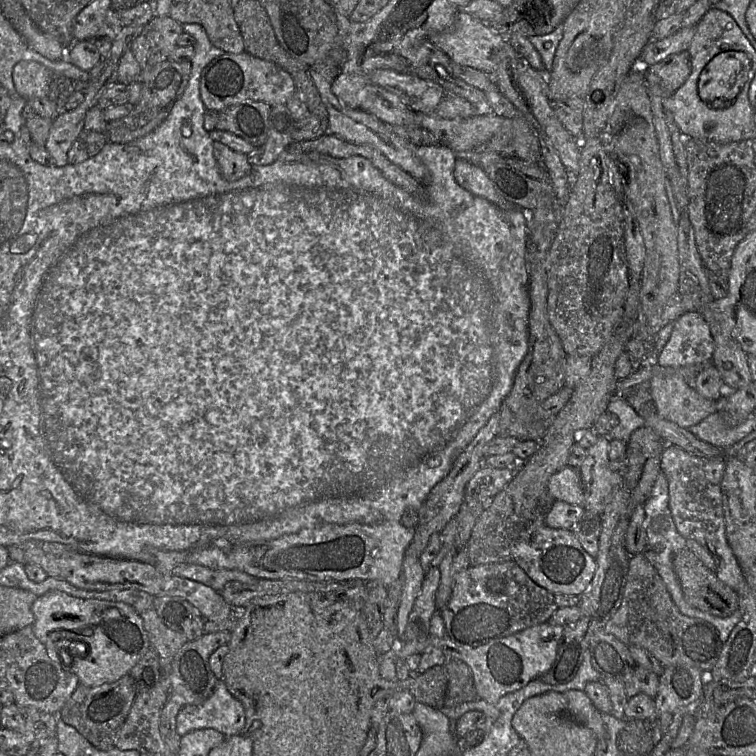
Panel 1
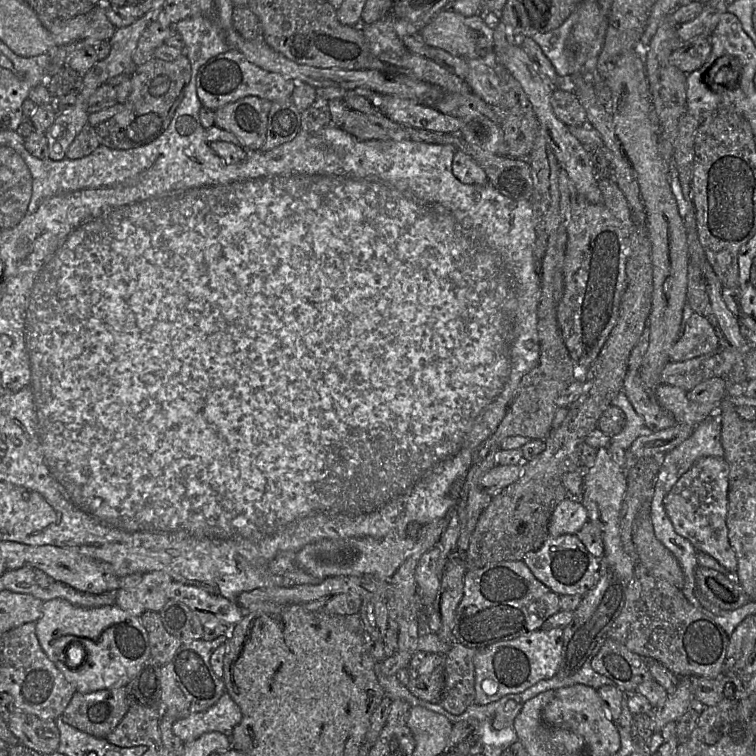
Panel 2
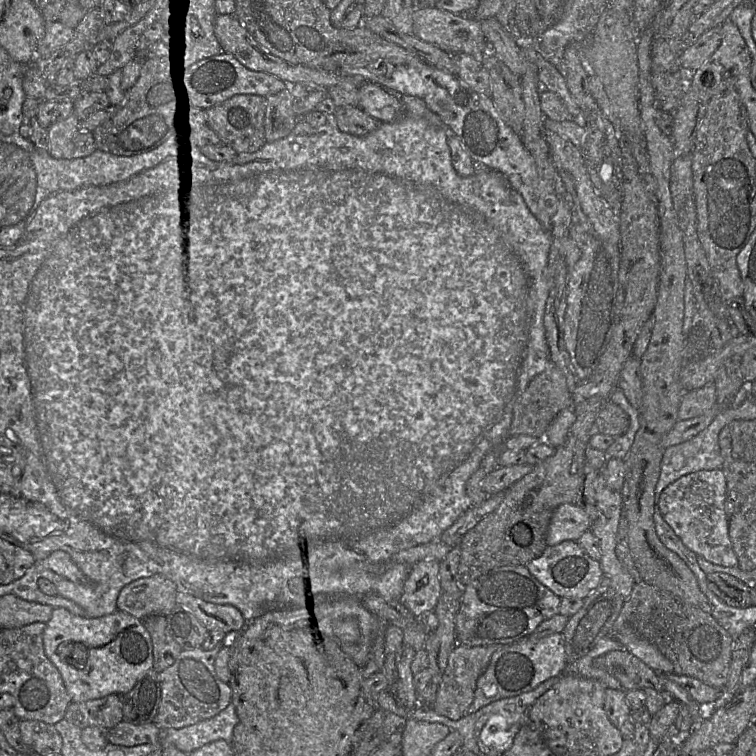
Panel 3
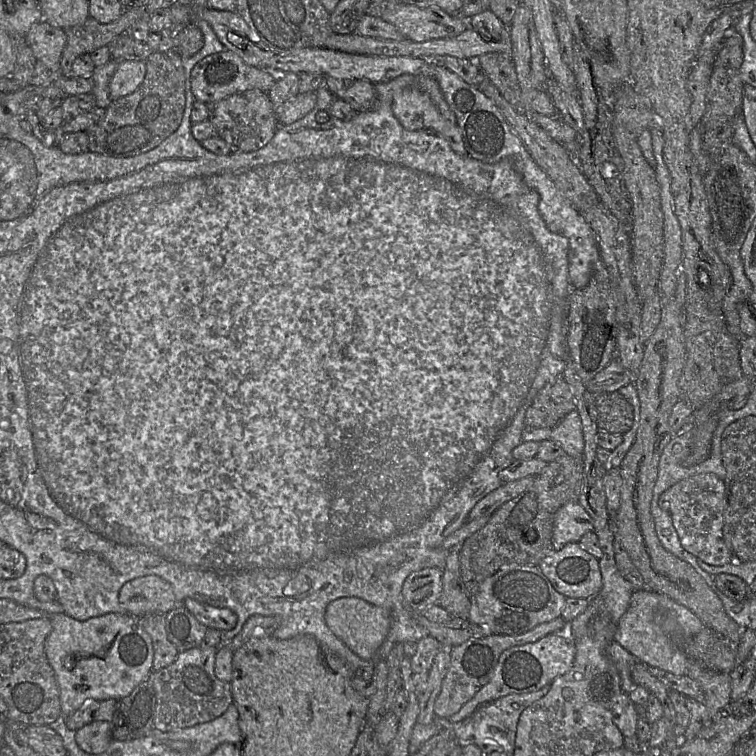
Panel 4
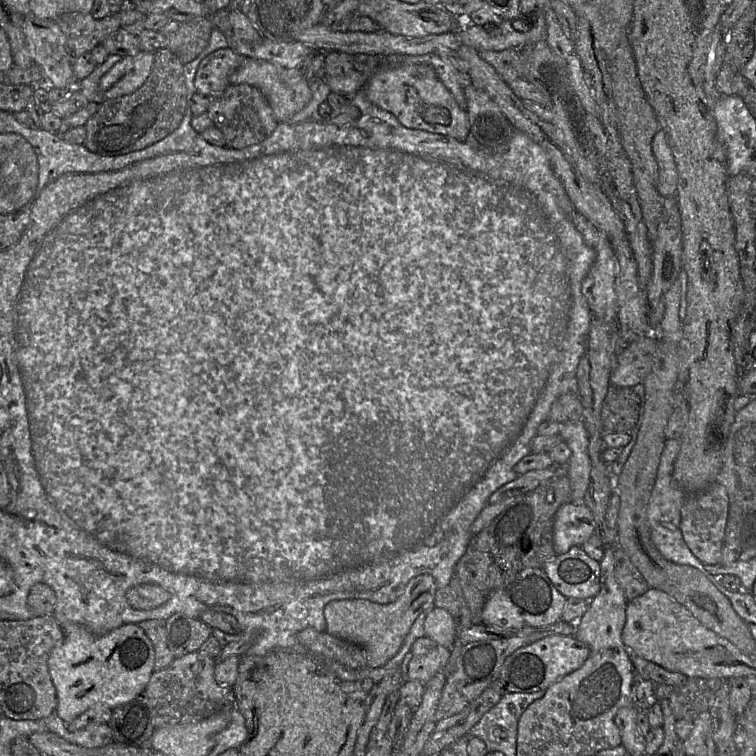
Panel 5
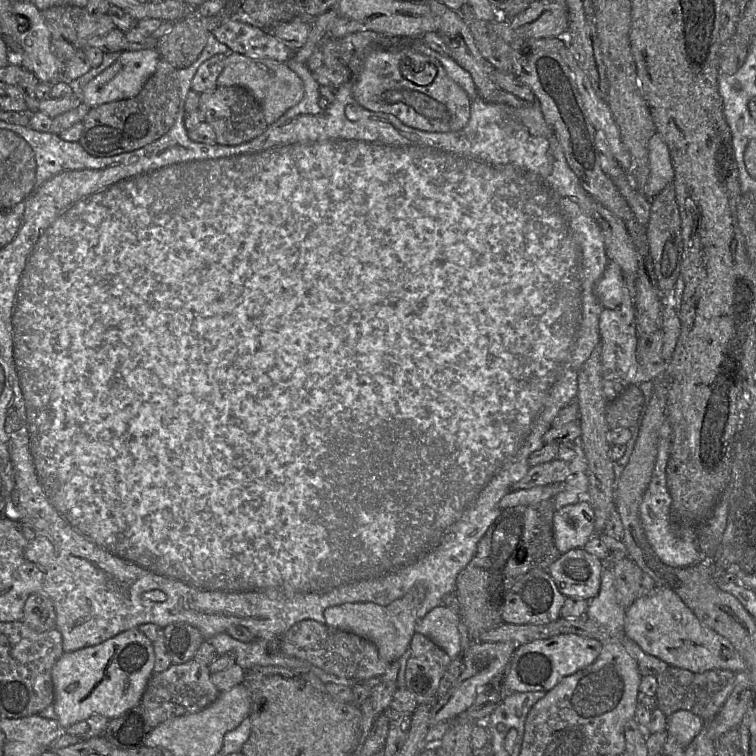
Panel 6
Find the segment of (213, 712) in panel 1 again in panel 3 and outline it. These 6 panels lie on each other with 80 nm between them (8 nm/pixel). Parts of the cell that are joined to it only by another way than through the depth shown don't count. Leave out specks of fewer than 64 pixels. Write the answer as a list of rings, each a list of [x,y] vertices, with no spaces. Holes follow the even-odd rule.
[[[231,702],[216,716],[198,723],[175,729],[160,730],[159,747],[174,746],[187,755],[217,740],[225,740],[231,744],[233,731],[239,717]]]

